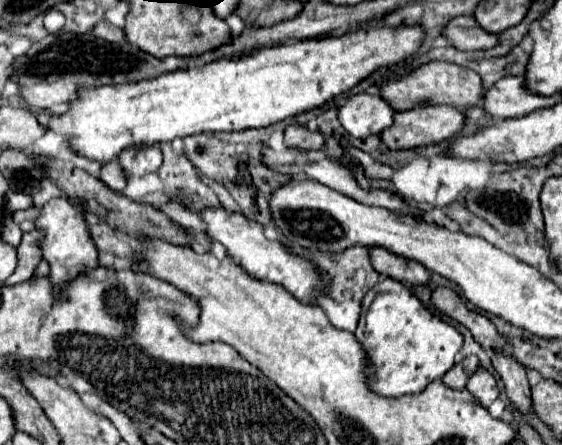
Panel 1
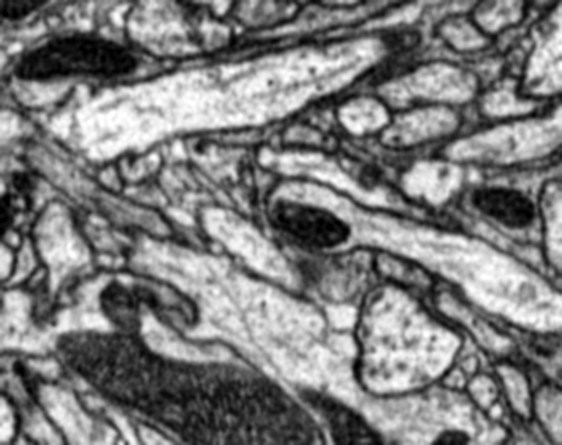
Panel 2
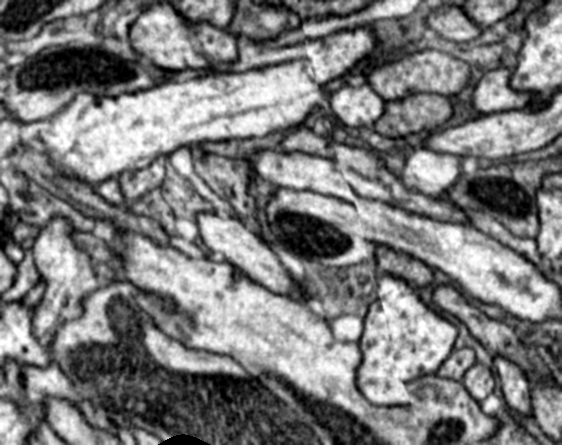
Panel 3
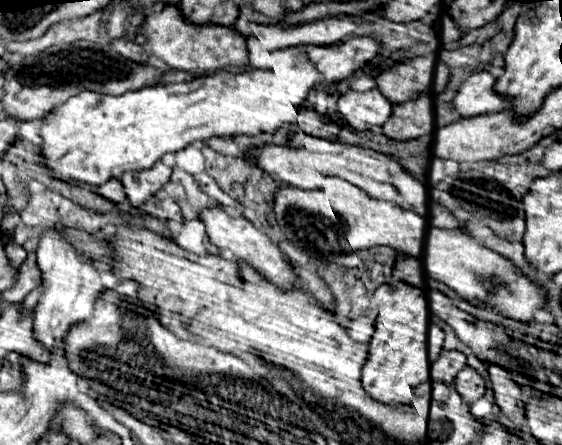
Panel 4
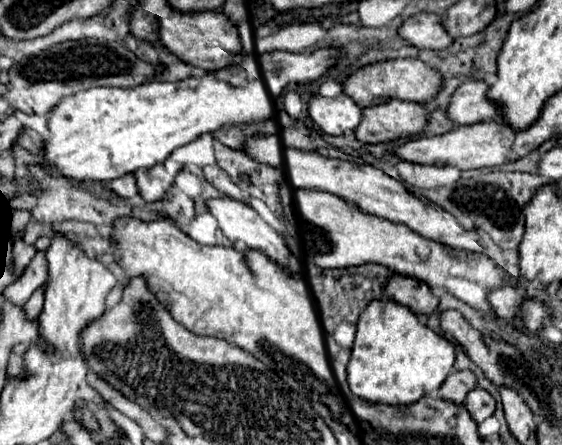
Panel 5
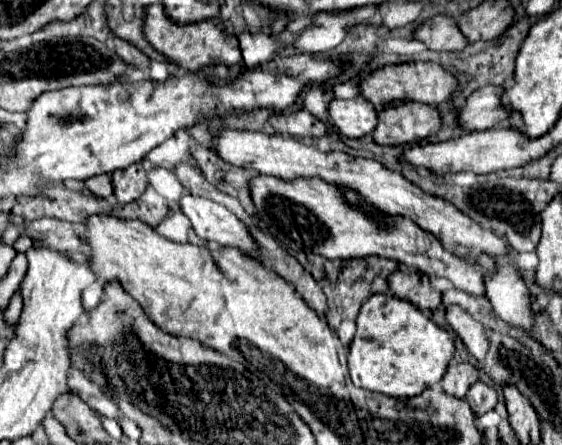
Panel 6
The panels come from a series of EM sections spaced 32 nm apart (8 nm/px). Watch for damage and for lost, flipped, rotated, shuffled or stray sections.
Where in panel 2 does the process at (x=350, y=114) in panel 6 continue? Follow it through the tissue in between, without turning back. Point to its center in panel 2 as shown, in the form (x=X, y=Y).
(x=360, y=116)

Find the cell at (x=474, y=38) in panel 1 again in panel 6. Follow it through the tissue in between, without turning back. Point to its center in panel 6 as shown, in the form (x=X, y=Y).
(x=439, y=33)

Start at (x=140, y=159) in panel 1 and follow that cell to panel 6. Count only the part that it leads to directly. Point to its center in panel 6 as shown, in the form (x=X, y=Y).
(x=130, y=185)

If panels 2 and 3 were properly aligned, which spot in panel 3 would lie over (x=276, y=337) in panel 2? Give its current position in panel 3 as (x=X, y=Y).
(x=280, y=347)

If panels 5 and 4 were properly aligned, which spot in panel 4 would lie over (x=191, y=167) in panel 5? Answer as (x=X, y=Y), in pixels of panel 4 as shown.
(x=179, y=175)

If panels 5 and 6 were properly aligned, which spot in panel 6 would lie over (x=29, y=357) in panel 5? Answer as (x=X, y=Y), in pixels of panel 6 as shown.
(x=11, y=354)

